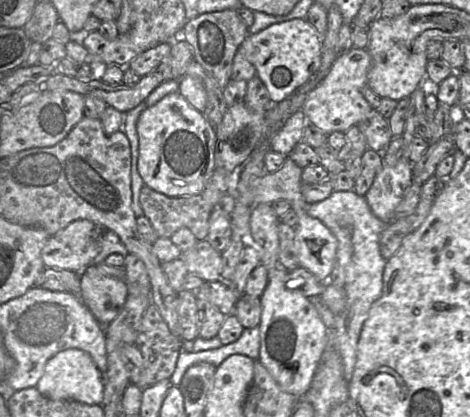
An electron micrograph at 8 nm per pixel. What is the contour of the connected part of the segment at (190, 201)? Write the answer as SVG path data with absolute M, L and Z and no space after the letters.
M144 185L139 201L158 237L170 238L178 229L186 227L198 241L207 240L213 208L202 194L169 197Z

